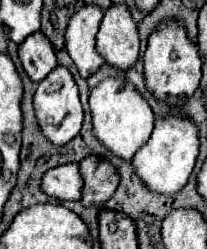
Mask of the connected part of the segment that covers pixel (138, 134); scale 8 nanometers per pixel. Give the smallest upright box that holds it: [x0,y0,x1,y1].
[90,77,154,161]

